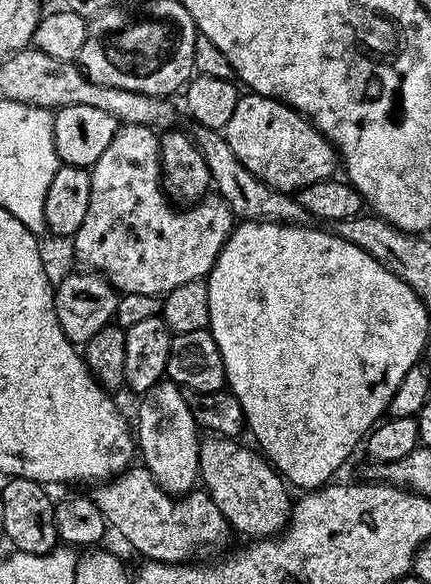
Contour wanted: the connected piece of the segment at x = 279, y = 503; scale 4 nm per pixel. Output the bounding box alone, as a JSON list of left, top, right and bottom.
[199,434,291,538]

